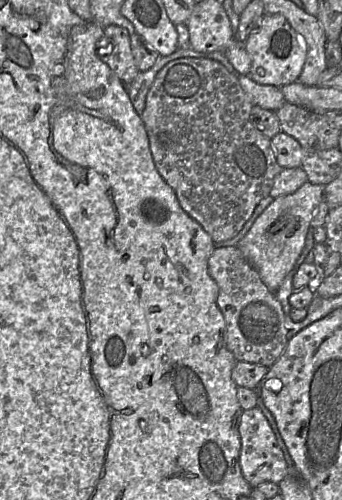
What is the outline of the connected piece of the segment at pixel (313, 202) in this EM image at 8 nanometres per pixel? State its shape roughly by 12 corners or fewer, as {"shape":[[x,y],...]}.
{"shape":[[306,182],[274,198],[236,247],[275,293],[324,200]]}

